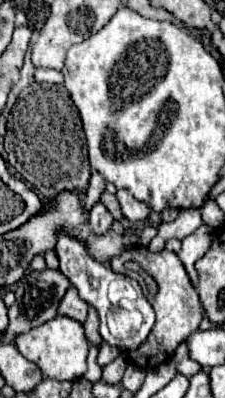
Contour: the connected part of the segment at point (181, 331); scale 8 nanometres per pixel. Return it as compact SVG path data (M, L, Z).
M134 247L134 249L128 249L120 259L122 259L122 263L126 263L126 261L140 263L140 267L150 277L154 277L158 287L160 287L160 291L152 297L152 307L154 307L154 313L156 313L156 323L154 323L148 339L138 349L128 351L130 363L134 363L134 365L138 365L140 369L146 369L146 371L148 369L156 369L158 365L166 363L172 357L174 349L186 337L190 337L198 329L200 321L204 319L202 303L198 299L196 289L190 283L190 277L186 273L182 261L178 259L178 255L174 251L164 249L160 253L150 253L146 247Z

